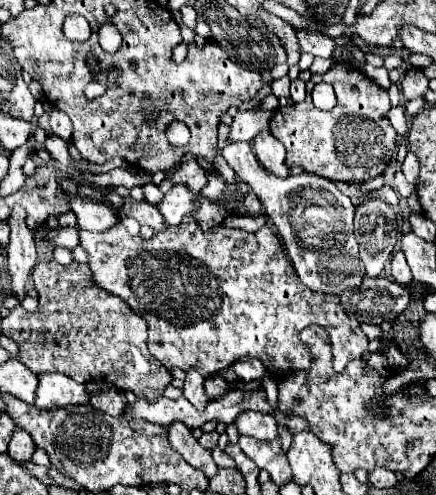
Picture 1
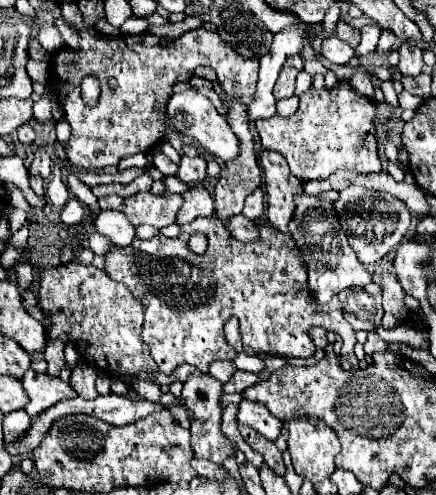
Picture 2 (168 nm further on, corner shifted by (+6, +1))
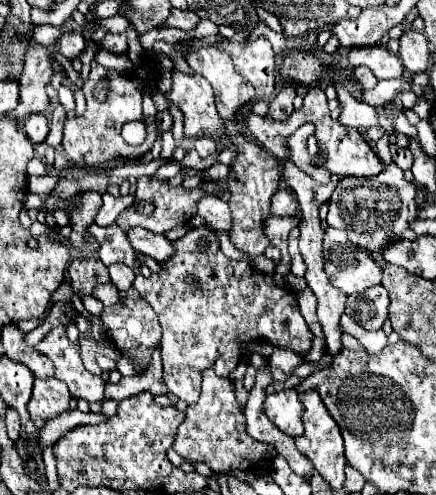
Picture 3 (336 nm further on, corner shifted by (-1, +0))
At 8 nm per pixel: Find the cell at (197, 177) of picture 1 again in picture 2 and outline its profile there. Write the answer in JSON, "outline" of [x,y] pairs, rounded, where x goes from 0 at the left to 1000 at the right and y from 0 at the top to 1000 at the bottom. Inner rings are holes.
{"outline":[[[422,315],[408,335],[404,360],[431,376],[463,368],[472,360],[472,323],[463,315],[454,315],[454,319]]]}

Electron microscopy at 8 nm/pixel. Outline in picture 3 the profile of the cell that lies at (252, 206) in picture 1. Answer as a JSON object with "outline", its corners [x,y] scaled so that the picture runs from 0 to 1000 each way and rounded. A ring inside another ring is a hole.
{"outline":[[[644,378],[631,394],[626,394],[626,410],[622,410],[622,426],[626,434],[644,434],[644,438],[672,438],[686,426],[686,410],[677,402],[677,394],[658,382]]]}

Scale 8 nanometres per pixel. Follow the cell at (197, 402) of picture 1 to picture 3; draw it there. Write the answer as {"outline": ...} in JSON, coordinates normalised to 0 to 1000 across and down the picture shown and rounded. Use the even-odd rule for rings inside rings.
{"outline":[[[484,745],[466,749],[461,802],[447,818],[433,818],[424,851],[411,859],[401,879],[397,903],[420,927],[470,935],[493,956],[521,956],[525,947],[576,952],[594,943],[594,935],[622,931],[635,919],[631,903],[576,887],[576,879],[562,871],[562,834],[544,814],[534,774],[525,766],[502,766]]]}

